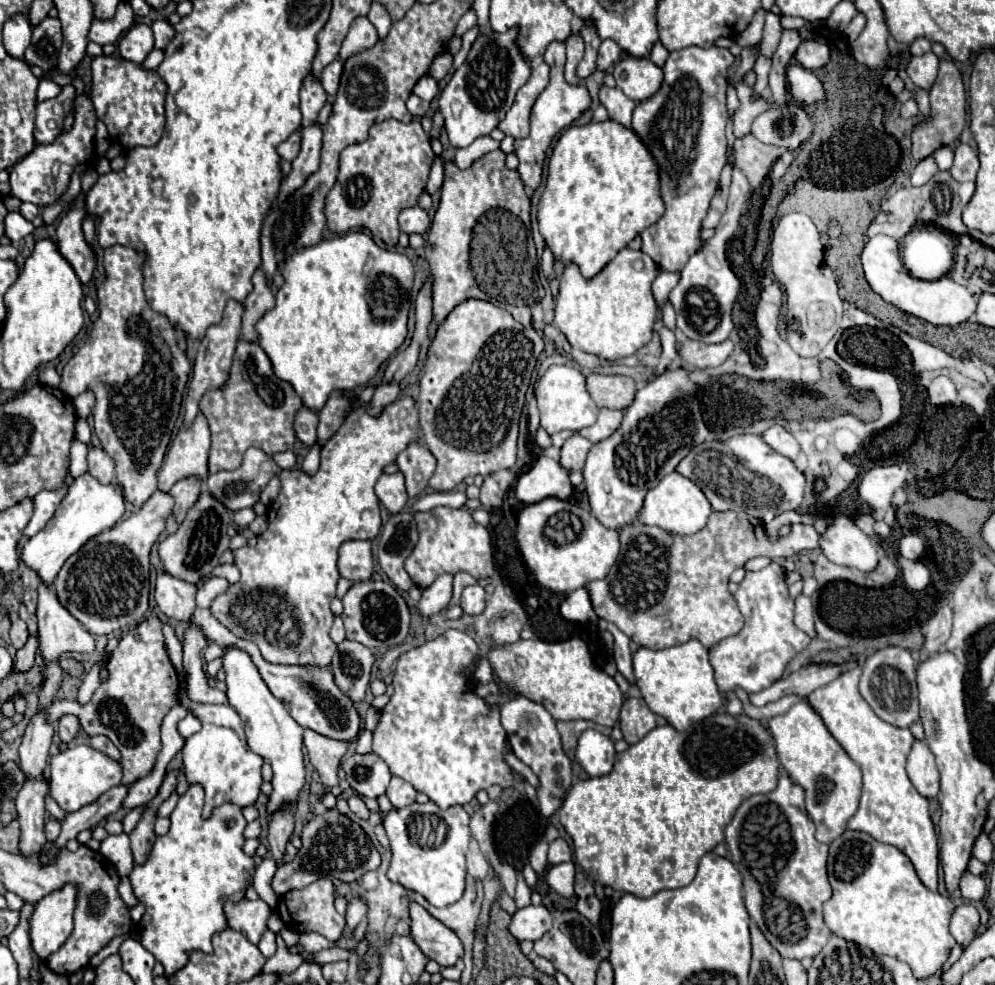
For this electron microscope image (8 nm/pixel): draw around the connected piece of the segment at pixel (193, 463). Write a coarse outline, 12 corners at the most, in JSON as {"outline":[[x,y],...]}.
{"outline":[[199,414],[167,450],[159,490],[207,478],[211,438]]}

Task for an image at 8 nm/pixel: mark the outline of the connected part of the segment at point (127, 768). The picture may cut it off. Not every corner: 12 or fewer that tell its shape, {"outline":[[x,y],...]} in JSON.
{"outline":[[159,618],[121,638],[87,704],[61,700],[121,752],[123,784],[153,768],[177,672]]}

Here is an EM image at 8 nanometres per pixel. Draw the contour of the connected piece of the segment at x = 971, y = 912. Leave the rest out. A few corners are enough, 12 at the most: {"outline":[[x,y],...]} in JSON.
{"outline":[[971,902],[957,906],[951,934],[967,946],[979,928],[977,908]]}

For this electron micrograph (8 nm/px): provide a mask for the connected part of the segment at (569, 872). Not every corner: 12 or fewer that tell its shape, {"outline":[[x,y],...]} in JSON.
{"outline":[[575,864],[551,866],[547,884],[563,898],[575,896]]}

